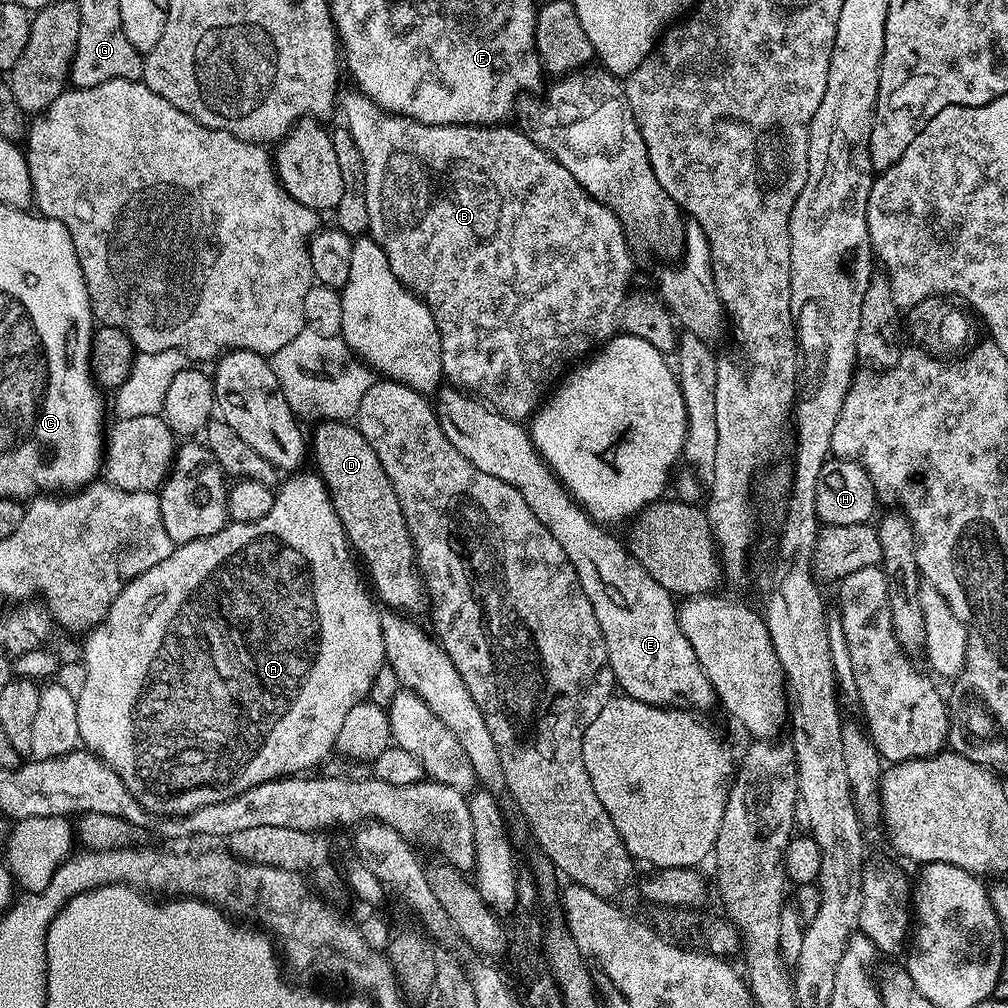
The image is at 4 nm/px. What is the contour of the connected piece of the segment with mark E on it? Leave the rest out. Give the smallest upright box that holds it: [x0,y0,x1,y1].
[434,385,717,710]

